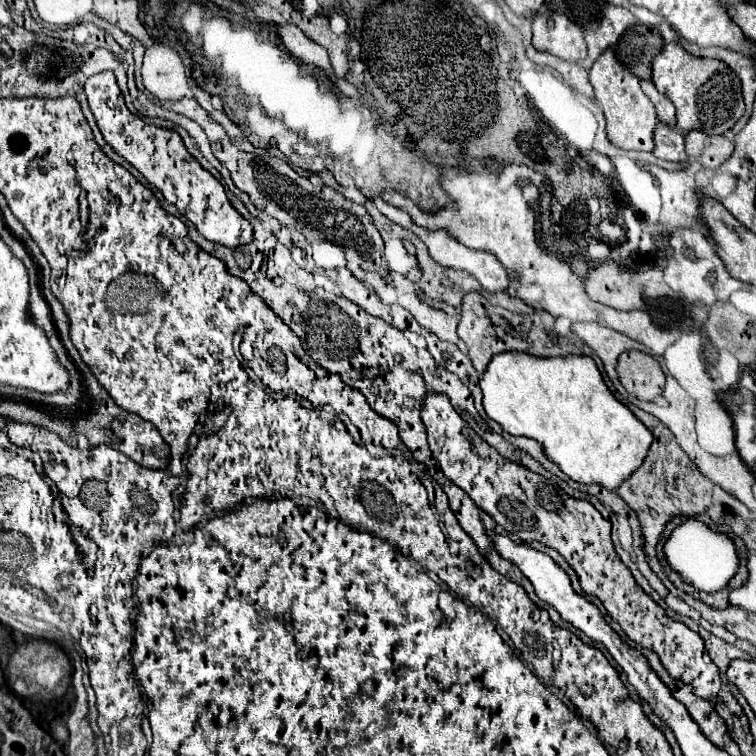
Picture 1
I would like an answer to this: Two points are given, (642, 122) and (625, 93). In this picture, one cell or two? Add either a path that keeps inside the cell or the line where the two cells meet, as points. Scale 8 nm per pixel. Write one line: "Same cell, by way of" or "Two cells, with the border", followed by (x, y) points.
Same cell, by way of (631, 108)

